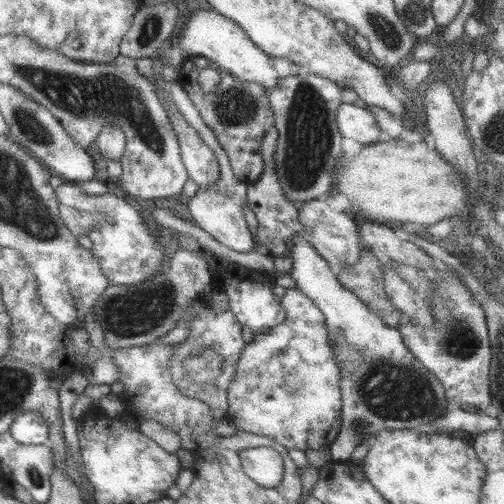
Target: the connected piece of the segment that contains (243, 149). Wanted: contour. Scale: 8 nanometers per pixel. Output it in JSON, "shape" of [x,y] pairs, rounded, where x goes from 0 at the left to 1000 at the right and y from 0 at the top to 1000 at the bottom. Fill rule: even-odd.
{"shape":[[[383,109],[359,137],[357,165],[375,183],[405,240],[427,260],[442,294],[458,315],[472,353],[492,365],[510,361],[528,337],[520,304],[522,276],[530,260],[546,252],[546,224],[536,202],[536,181],[514,163],[486,163],[462,145],[437,135],[429,123],[403,111]],[[411,135],[438,141],[438,167],[427,183],[401,175],[397,151]]]}

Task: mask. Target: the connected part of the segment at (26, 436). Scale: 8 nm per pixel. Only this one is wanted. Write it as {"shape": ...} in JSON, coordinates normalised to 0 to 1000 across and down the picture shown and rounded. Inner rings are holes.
{"shape":[[[58,815],[36,825],[22,843],[20,855],[30,871],[46,883],[91,881],[103,885],[101,847],[81,817]]]}

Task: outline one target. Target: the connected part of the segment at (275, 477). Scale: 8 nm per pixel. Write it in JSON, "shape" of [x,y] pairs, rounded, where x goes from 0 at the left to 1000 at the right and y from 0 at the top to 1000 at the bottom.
{"shape":[[[538,887],[486,889],[478,903],[482,929],[500,956],[530,968],[562,956],[567,925],[554,895]]]}

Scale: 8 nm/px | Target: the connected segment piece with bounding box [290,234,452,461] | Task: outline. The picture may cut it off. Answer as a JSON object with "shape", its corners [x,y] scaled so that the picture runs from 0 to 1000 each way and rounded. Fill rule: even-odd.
{"shape":[[[585,464],[581,468],[579,548],[589,562],[589,573],[601,577],[623,595],[625,603],[645,623],[649,651],[655,653],[657,685],[665,692],[669,720],[679,730],[679,784],[681,784],[681,833],[669,873],[653,887],[659,913],[694,915],[704,889],[716,877],[736,877],[742,867],[764,851],[825,851],[831,841],[855,839],[875,829],[897,806],[887,790],[879,758],[855,738],[821,698],[808,688],[794,653],[776,651],[752,629],[744,617],[704,577],[687,571],[675,548],[661,542],[653,520],[613,484],[605,470]]]}

